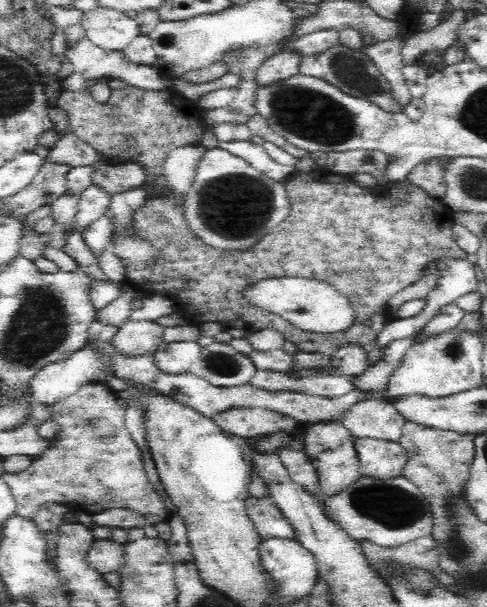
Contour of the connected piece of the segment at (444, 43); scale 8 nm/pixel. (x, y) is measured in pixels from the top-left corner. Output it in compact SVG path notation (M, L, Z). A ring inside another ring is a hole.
M453 16L447 23L441 23L432 30L420 31L411 38L407 38L404 42L403 63L406 65L415 62L416 57L423 50L447 49L455 43L459 36L457 29L455 29L455 21L457 21L457 17Z

